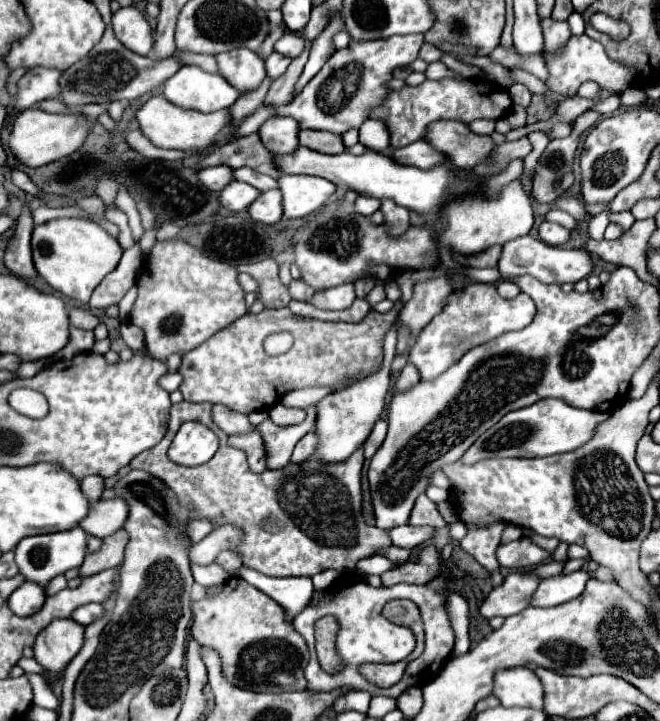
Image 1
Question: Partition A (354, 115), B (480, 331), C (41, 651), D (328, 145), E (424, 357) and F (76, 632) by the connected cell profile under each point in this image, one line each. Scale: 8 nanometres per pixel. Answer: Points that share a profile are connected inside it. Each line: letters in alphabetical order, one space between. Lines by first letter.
A
B E
C F
D

